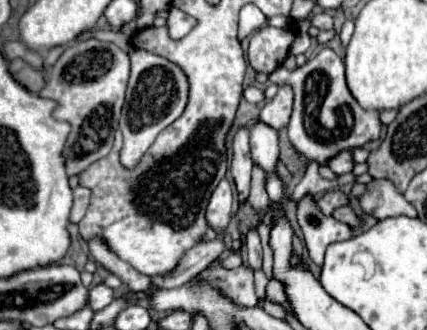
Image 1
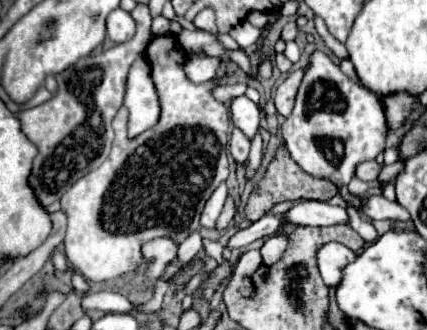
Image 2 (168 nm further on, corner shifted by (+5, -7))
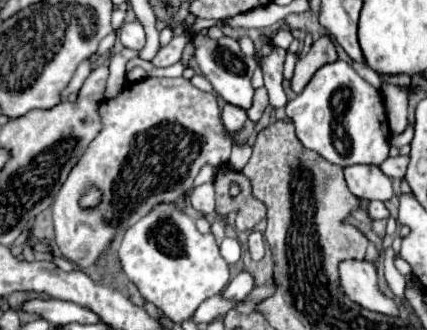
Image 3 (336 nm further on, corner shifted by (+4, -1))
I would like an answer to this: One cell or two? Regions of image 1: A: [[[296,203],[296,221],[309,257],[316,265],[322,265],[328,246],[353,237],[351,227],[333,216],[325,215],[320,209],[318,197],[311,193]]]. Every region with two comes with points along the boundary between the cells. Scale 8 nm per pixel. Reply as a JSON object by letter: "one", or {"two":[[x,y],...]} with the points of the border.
{"A":"one"}

